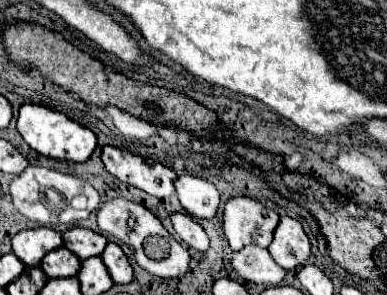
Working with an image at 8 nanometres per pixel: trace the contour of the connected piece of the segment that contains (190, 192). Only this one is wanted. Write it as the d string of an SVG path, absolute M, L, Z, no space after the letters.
M180 175L174 181L180 205L196 219L212 219L218 211L220 193L218 189L198 177L192 175Z

